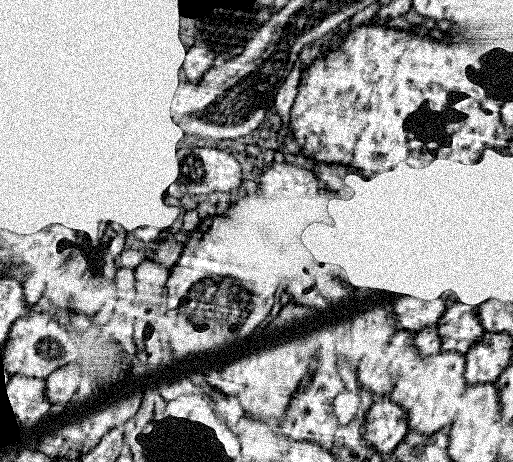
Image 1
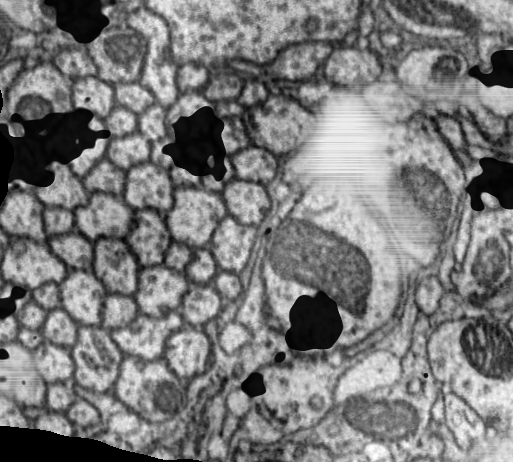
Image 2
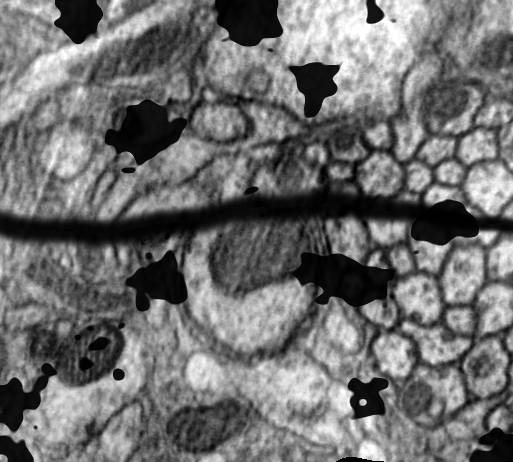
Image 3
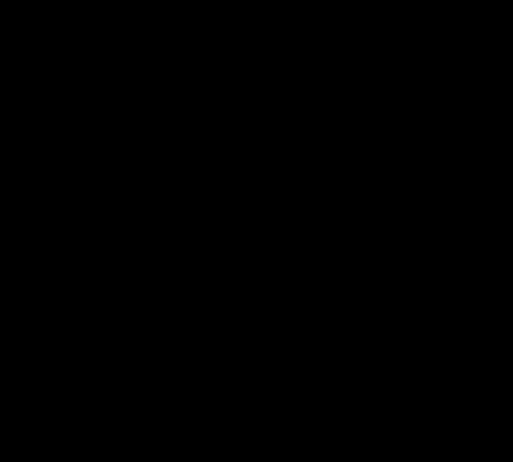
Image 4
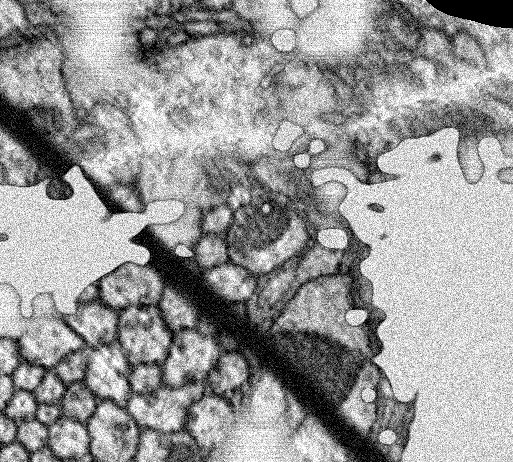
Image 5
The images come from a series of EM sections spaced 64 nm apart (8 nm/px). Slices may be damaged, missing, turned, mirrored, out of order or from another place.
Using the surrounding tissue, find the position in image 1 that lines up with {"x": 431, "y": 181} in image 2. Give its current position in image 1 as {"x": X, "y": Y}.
{"x": 199, "y": 291}

